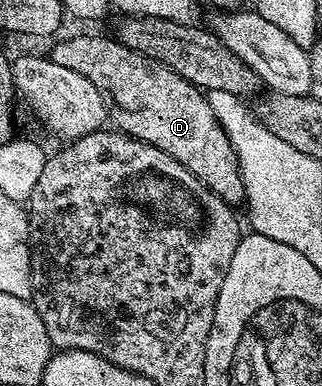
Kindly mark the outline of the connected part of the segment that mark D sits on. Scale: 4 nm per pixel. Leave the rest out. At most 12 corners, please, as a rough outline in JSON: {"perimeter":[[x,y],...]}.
{"perimeter":[[104,35],[50,58],[225,203],[244,182],[207,94]]}

